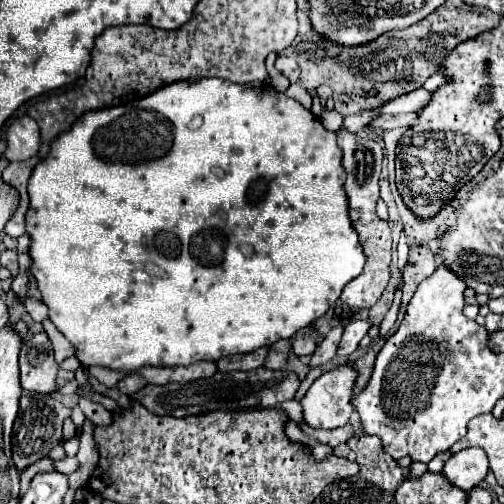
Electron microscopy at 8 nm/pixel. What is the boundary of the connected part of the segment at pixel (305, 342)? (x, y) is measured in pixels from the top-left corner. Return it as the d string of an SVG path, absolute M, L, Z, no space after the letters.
M312 328L300 330L294 338L292 338L292 350L298 356L310 356L316 350L316 332Z

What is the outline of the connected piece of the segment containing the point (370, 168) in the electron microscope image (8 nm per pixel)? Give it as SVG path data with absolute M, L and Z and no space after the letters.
M338 130L338 146L342 150L342 164L348 174L344 188L346 188L346 196L348 196L350 220L352 220L354 230L360 236L360 244L366 254L366 266L364 266L362 274L344 286L340 300L344 304L348 304L350 308L372 308L380 300L382 292L386 290L386 286L390 282L390 262L392 262L390 226L386 220L378 218L378 214L376 214L378 178L380 178L380 170L382 170L384 152L376 140L370 138L370 148L366 148L362 134L352 134L348 130Z

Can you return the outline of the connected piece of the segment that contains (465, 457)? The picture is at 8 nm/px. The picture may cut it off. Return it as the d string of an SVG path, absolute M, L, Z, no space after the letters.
M466 448L458 454L452 454L452 458L442 468L444 478L460 490L470 490L478 486L486 478L486 472L488 458L486 452L478 448Z

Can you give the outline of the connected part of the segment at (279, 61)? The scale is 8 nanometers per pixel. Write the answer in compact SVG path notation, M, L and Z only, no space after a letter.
M278 54L276 58L276 68L294 84L298 82L298 76L300 76L300 68L298 68L298 62L294 58L288 58L288 56L282 56Z

